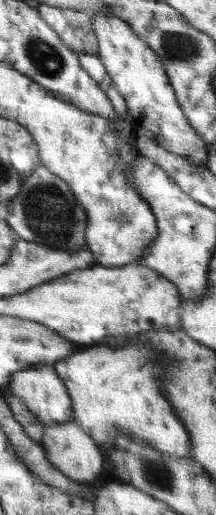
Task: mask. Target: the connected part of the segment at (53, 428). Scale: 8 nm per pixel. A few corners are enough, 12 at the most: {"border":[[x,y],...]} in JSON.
{"border":[[73,420],[45,425],[47,460],[89,484],[103,472],[103,451]]}

